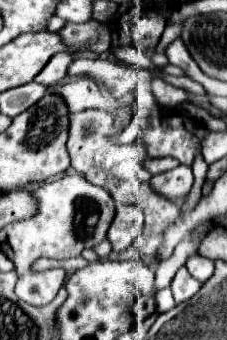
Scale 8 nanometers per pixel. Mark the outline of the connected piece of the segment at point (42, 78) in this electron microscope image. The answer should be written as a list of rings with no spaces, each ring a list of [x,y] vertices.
[[[59,53],[59,55],[55,55],[55,57],[45,65],[45,69],[35,77],[35,81],[41,83],[41,85],[45,85],[45,87],[51,87],[51,85],[63,81],[63,79],[67,77],[67,69],[69,69],[71,61],[73,61],[73,57],[71,57],[69,53]]]

